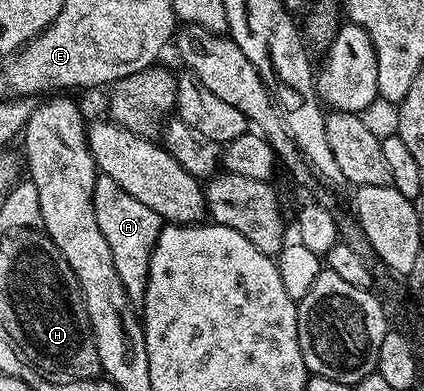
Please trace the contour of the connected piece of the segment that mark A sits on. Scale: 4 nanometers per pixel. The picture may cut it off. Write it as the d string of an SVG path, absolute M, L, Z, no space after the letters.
M99 174L94 186L92 205L96 213L96 225L100 225L100 233L104 233L104 241L108 241L108 249L112 249L112 261L116 261L116 273L120 273L120 281L131 300L141 300L146 291L146 278L150 268L152 249L156 245L164 221L155 211L148 209L132 193L124 193L116 181Z

